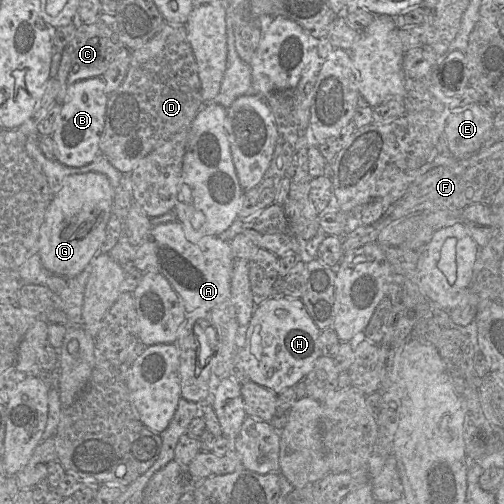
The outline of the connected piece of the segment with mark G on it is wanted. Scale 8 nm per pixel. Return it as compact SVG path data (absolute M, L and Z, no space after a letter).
M102 173L73 174L64 179L63 186L53 196L40 227L38 253L47 270L72 279L87 268L105 239L113 197L114 189Z

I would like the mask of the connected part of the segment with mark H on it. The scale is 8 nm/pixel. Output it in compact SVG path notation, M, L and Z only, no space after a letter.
M272 296L256 307L248 324L245 346L240 351L242 367L253 382L280 394L284 389L303 381L313 369L314 363L321 356L320 333L321 330L310 317L301 298Z

